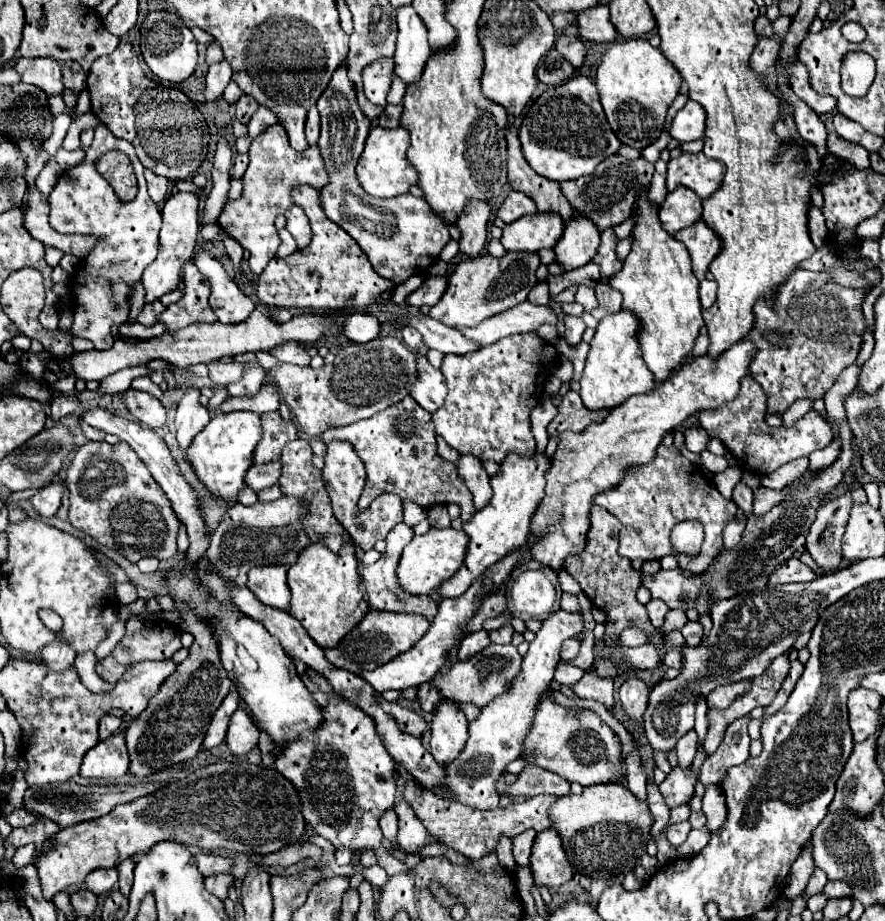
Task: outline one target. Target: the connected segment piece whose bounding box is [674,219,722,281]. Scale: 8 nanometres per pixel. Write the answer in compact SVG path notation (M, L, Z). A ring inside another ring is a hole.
M700 219L700 223L694 223L692 227L678 231L674 237L688 247L694 275L698 277L698 281L702 281L710 263L716 259L716 255L722 249L720 237L704 223L704 219Z

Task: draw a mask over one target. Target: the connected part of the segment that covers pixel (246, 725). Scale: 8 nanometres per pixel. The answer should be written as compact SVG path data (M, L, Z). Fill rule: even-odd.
M236 709L232 719L230 719L230 727L226 733L226 745L234 755L242 755L252 751L258 745L258 727L254 725L254 721L250 719L250 715L244 709Z

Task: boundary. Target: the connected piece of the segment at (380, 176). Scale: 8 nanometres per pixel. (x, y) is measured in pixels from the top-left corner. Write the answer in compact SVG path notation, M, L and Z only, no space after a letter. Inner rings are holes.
M380 125L370 129L366 139L366 147L356 165L356 175L362 189L374 197L396 197L410 191L410 187L418 185L418 171L408 163L408 131L400 125L396 129L384 129Z

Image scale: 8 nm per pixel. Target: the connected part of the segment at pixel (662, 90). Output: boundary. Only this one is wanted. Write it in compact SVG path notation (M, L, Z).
M624 39L616 41L602 57L596 73L596 87L606 111L606 119L620 143L644 149L654 143L664 127L668 107L680 91L678 69L662 55L660 49L652 47L648 39Z

